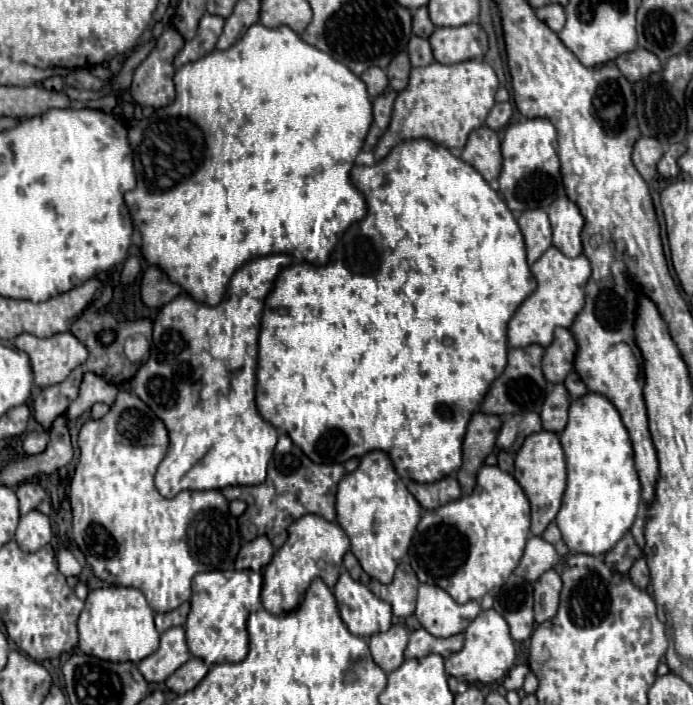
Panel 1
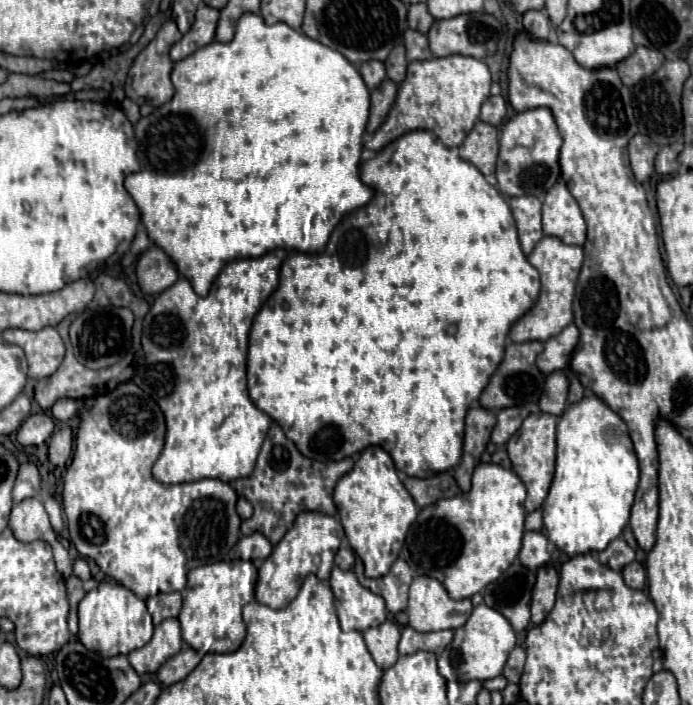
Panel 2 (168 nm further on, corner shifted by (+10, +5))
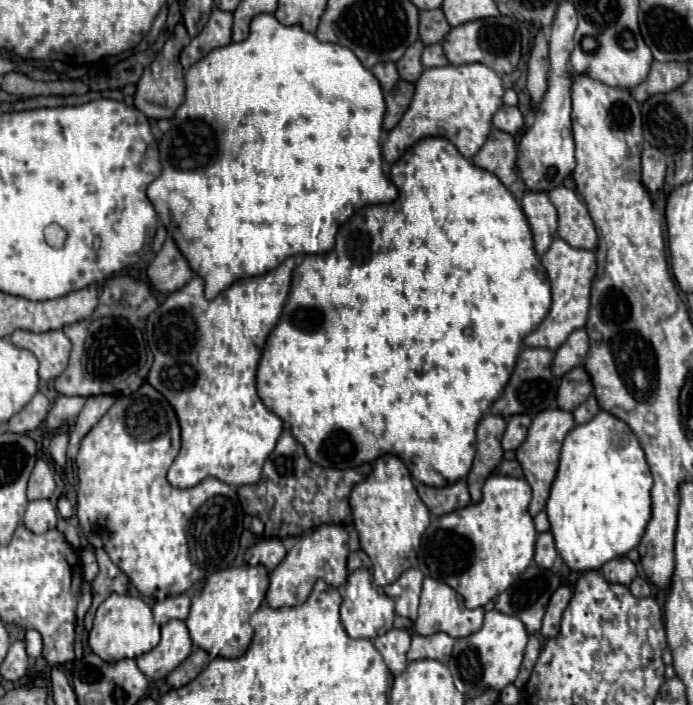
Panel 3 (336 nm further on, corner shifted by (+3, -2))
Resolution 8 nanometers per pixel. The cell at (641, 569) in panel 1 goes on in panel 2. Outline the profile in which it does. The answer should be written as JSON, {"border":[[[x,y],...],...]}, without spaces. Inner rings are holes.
{"border":[[[639,561],[629,563],[623,569],[623,579],[631,589],[643,589],[645,587],[645,567]]]}

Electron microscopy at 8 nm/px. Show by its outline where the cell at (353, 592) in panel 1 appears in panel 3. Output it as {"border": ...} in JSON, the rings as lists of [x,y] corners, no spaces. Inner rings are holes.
{"border":[[[360,568],[356,572],[350,572],[348,582],[344,586],[342,594],[342,608],[340,608],[342,624],[350,638],[366,638],[374,640],[376,636],[382,636],[392,628],[394,622],[394,600],[386,596],[384,592],[378,592],[378,588],[372,586],[370,572],[366,568]]]}

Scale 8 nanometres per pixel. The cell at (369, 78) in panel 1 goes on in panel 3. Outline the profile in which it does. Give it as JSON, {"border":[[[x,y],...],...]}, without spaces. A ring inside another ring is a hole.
{"border":[[[384,62],[384,64],[376,64],[372,68],[374,76],[380,80],[382,88],[386,92],[390,92],[394,88],[394,84],[398,82],[398,70],[396,70],[396,64],[394,62]]]}

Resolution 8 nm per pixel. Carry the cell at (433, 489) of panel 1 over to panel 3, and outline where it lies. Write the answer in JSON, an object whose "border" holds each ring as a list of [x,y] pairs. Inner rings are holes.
{"border":[[[460,480],[460,482],[444,486],[444,488],[432,488],[432,486],[424,486],[418,482],[416,490],[420,492],[420,498],[424,500],[424,504],[428,506],[428,510],[434,516],[444,516],[448,512],[460,510],[470,504],[466,480]]]}

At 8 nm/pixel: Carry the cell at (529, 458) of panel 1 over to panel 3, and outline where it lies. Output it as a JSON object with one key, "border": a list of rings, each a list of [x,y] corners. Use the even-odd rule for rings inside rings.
{"border":[[[560,408],[544,410],[532,420],[532,426],[528,430],[528,436],[526,436],[524,444],[516,450],[516,458],[518,458],[518,462],[524,470],[524,478],[532,486],[532,500],[530,500],[530,514],[532,516],[536,516],[538,512],[542,512],[546,508],[546,502],[548,502],[548,496],[550,496],[550,486],[554,482],[556,468],[558,468],[562,440],[574,426],[576,426],[576,422],[574,422],[570,412],[560,410]]]}

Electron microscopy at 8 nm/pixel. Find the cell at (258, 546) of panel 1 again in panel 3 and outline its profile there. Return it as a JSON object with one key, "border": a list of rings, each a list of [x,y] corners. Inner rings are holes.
{"border":[[[264,538],[252,548],[248,548],[248,562],[252,566],[262,564],[268,570],[274,570],[284,560],[284,556],[286,556],[286,548],[282,540],[276,540],[276,538]]]}

